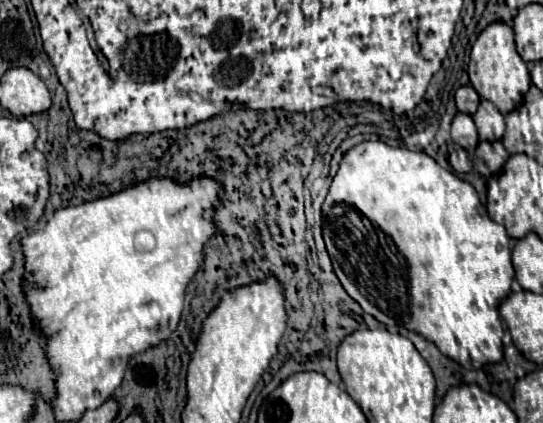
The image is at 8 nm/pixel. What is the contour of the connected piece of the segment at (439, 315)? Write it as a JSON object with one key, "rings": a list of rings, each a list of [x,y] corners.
{"rings":[[[384,141],[358,143],[342,155],[340,167],[332,179],[330,191],[328,191],[326,201],[322,205],[322,233],[324,233],[328,255],[334,265],[334,273],[352,299],[356,299],[358,297],[356,293],[360,293],[370,303],[374,303],[382,313],[392,315],[406,329],[424,335],[440,349],[440,353],[458,361],[466,369],[480,369],[486,363],[498,363],[502,359],[502,333],[504,333],[504,329],[502,329],[502,319],[498,315],[498,305],[510,293],[510,283],[514,279],[514,269],[512,269],[512,261],[510,261],[510,243],[508,243],[508,233],[504,231],[504,227],[494,223],[488,217],[486,207],[480,203],[474,187],[468,181],[462,181],[452,171],[440,167],[424,151],[390,147]]]}

